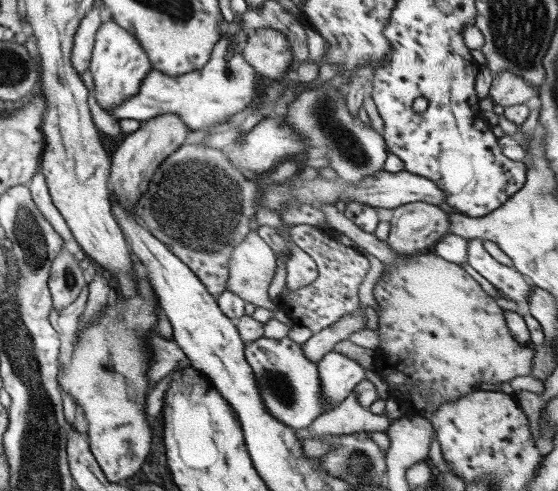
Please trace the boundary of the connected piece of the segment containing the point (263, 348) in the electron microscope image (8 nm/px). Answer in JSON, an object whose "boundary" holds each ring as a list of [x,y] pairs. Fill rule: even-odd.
{"boundary":[[[263,335],[243,346],[245,361],[254,373],[255,385],[263,406],[271,418],[289,428],[307,428],[319,415],[323,414],[321,386],[317,363],[304,357],[301,346],[291,339],[271,339]]]}

